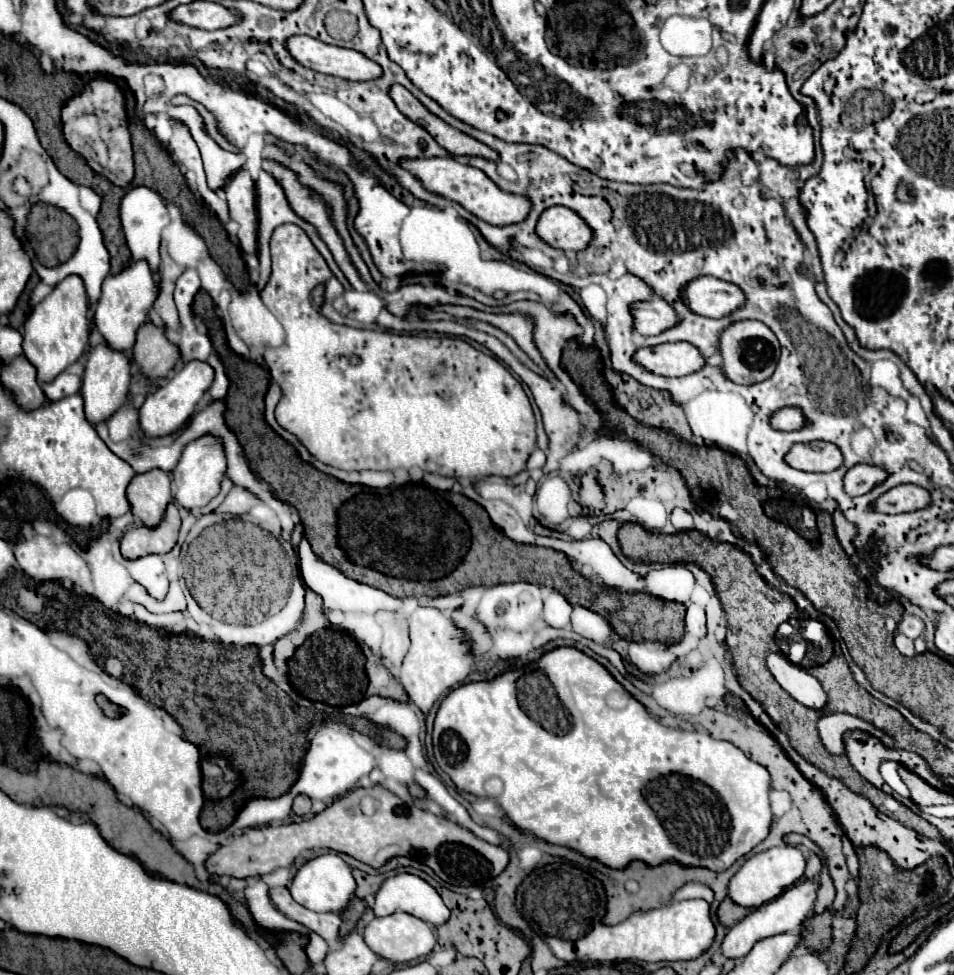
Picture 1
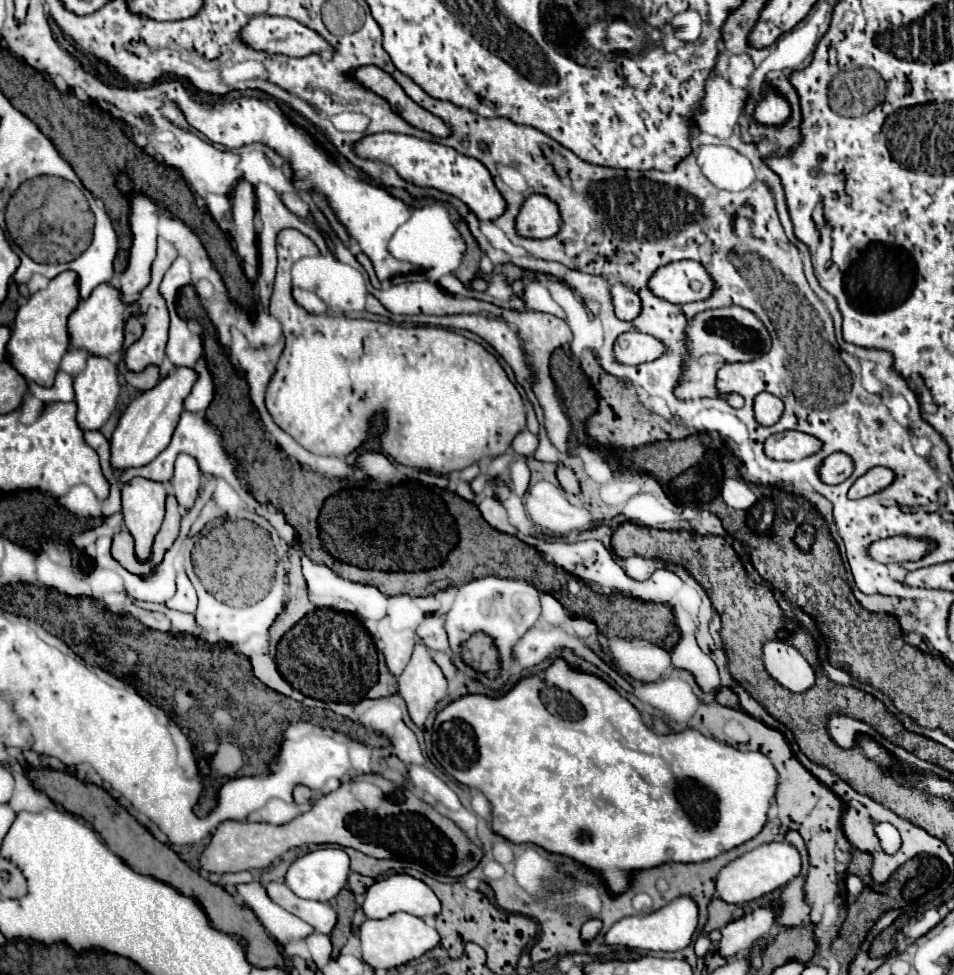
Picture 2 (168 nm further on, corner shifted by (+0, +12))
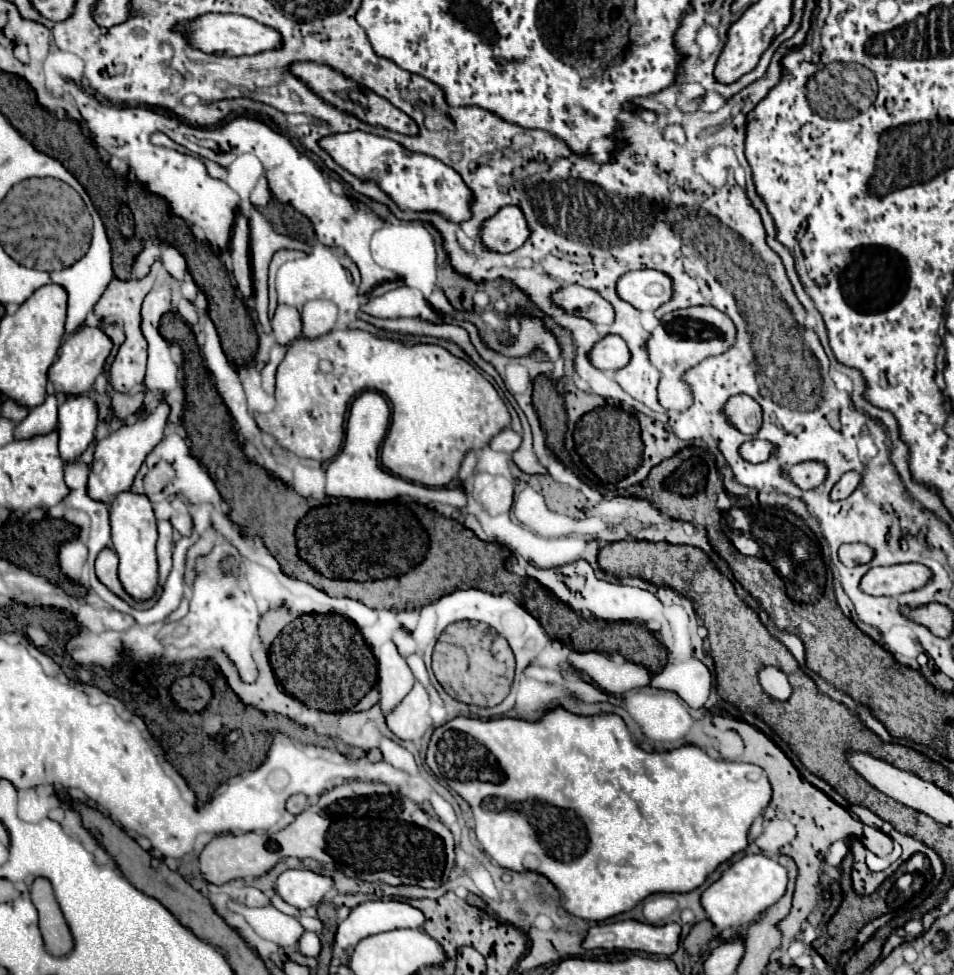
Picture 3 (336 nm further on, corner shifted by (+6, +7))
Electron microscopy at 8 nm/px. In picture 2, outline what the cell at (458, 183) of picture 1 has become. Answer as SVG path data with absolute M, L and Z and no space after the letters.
M384 131L384 133L376 133L376 135L366 135L360 141L356 141L354 153L362 159L382 161L382 163L394 167L396 173L404 181L416 183L418 187L434 187L452 197L458 197L460 201L464 201L470 207L470 211L480 221L486 221L486 219L494 221L506 209L506 203L504 203L502 195L498 193L498 189L490 177L490 171L478 159L460 155L452 147L432 143L432 141L422 141L422 139L410 137L410 135Z

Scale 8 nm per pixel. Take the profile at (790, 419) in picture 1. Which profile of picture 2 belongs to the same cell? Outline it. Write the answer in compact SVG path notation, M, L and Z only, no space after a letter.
M758 393L756 395L754 417L760 425L764 425L764 427L774 425L780 419L782 411L784 411L784 403L776 395L770 395L770 393Z

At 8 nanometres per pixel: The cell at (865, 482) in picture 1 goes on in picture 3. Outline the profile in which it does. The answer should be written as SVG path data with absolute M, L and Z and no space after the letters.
M816 460L800 462L788 472L788 478L794 480L794 484L798 484L802 490L822 486L826 476L828 476L828 468L822 462L816 462Z

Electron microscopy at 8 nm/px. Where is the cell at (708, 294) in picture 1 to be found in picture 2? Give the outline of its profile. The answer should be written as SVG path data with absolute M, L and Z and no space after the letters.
M676 261L658 267L648 279L652 295L668 303L692 303L710 297L714 283L696 261Z

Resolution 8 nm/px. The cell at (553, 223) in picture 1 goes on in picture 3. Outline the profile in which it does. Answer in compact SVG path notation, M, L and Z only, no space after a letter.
M518 206L502 208L482 226L484 246L496 252L512 252L520 248L530 238L530 234L532 230L526 222L522 208Z

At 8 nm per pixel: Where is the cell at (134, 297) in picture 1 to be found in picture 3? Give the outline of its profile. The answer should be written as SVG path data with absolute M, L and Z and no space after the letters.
M78 326L70 336L66 336L64 344L60 346L58 360L52 364L48 378L54 384L56 392L64 394L84 394L92 388L96 376L104 370L104 362L110 356L112 340L100 326Z

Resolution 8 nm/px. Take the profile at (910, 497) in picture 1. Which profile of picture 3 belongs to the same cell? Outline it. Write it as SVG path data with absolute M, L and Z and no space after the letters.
M846 472L840 478L840 482L832 488L830 498L832 500L844 500L844 498L848 498L860 486L860 482L862 482L862 474L858 474L858 472Z

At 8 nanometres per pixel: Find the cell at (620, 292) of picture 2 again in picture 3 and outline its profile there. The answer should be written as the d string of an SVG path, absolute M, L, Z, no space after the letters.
M570 284L562 290L562 296L558 296L562 304L566 304L566 310L578 316L588 318L594 324L612 324L614 322L614 308L608 300L604 300L596 290Z

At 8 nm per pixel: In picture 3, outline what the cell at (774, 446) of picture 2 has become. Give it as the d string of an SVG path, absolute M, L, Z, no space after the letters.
M754 438L754 440L748 440L746 444L742 444L742 458L748 462L754 462L754 464L770 460L770 456L774 456L774 452L776 452L776 446L768 440Z

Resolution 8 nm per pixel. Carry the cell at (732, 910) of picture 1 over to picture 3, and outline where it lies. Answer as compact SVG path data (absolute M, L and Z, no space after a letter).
M702 920L698 924L694 924L694 928L690 930L690 934L684 940L684 948L688 954L698 954L710 940L712 940L712 928L714 924L710 920Z

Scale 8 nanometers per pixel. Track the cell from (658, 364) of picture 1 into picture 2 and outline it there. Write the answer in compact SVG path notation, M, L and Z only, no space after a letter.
M640 331L622 333L614 343L614 357L624 365L640 365L646 361L654 361L664 353L664 345L652 335Z

